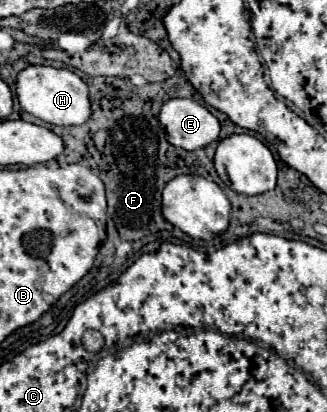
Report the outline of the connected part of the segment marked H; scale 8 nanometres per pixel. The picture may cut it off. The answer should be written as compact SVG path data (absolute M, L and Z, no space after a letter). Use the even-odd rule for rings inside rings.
M28 66L16 78L16 96L20 106L50 124L58 126L80 126L90 118L90 100L88 86L82 82L78 74L68 68L52 68L52 66Z

